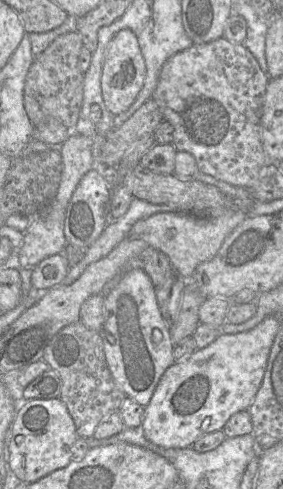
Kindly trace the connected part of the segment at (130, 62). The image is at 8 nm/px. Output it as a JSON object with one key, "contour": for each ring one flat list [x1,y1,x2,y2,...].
{"contour":[[130,29,120,30,108,44,101,76,102,97,113,115,118,115,131,106,143,87,145,76,145,60,136,35]]}

